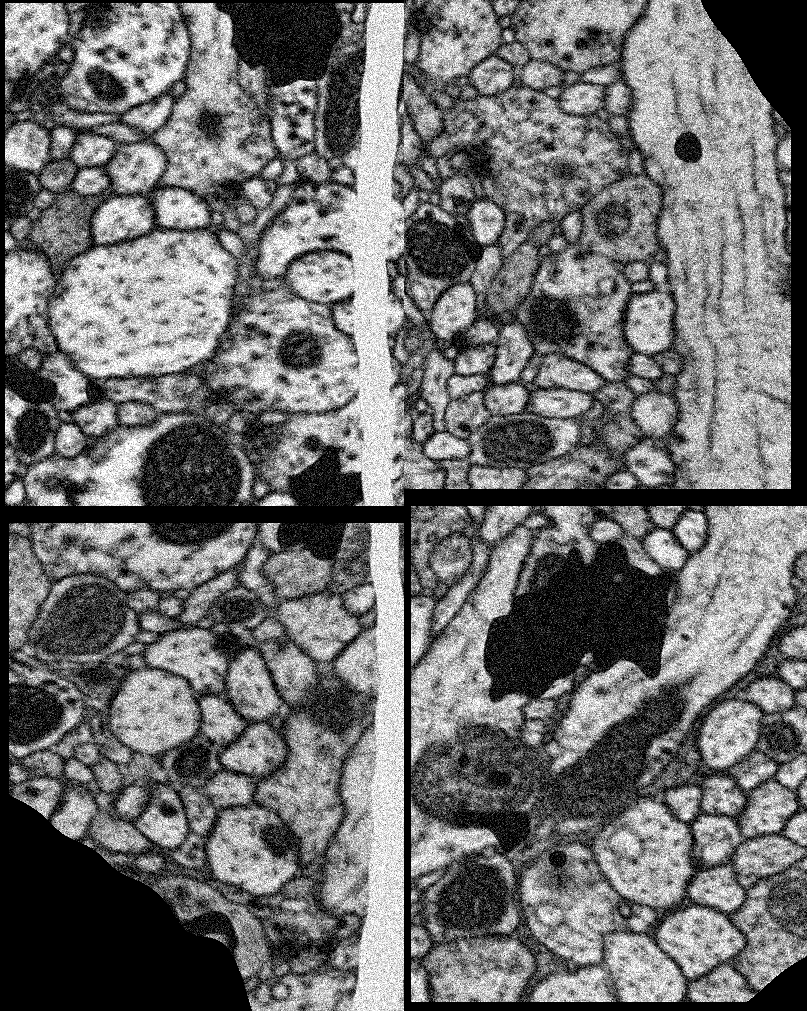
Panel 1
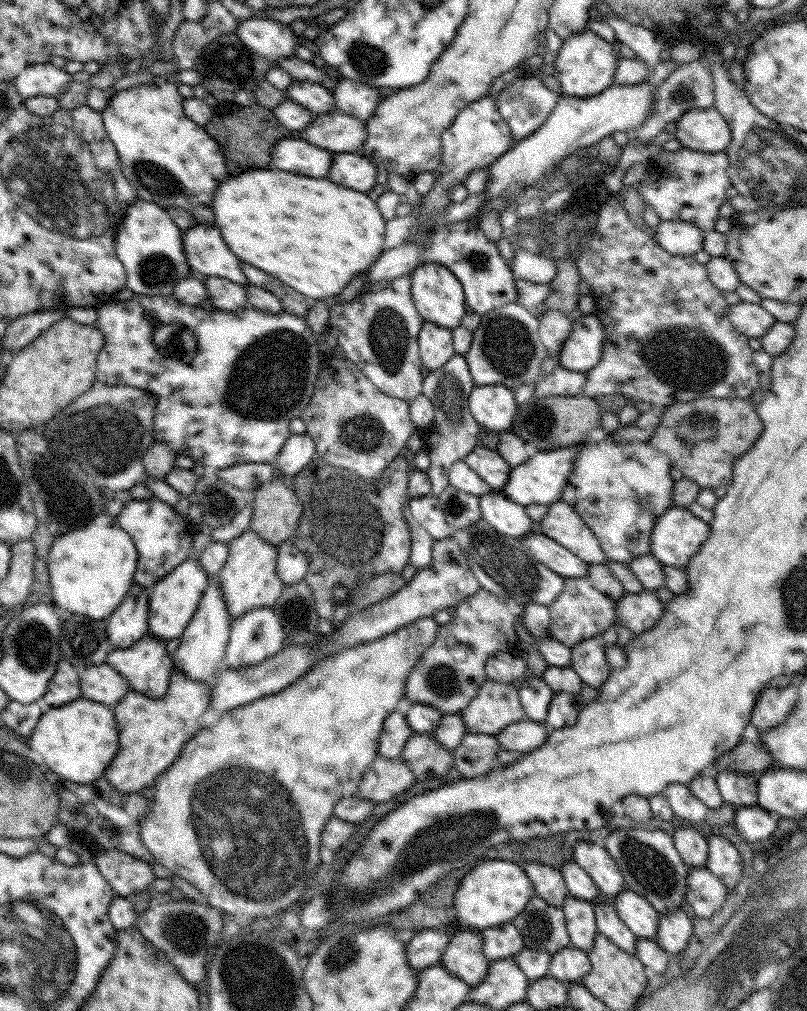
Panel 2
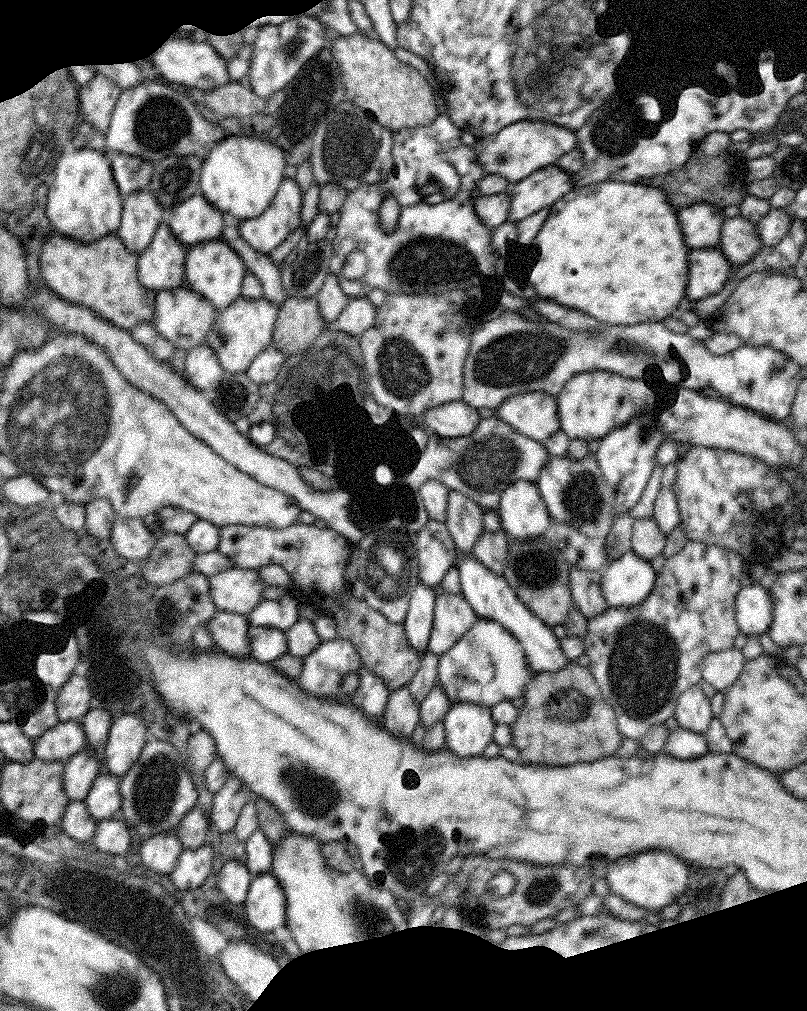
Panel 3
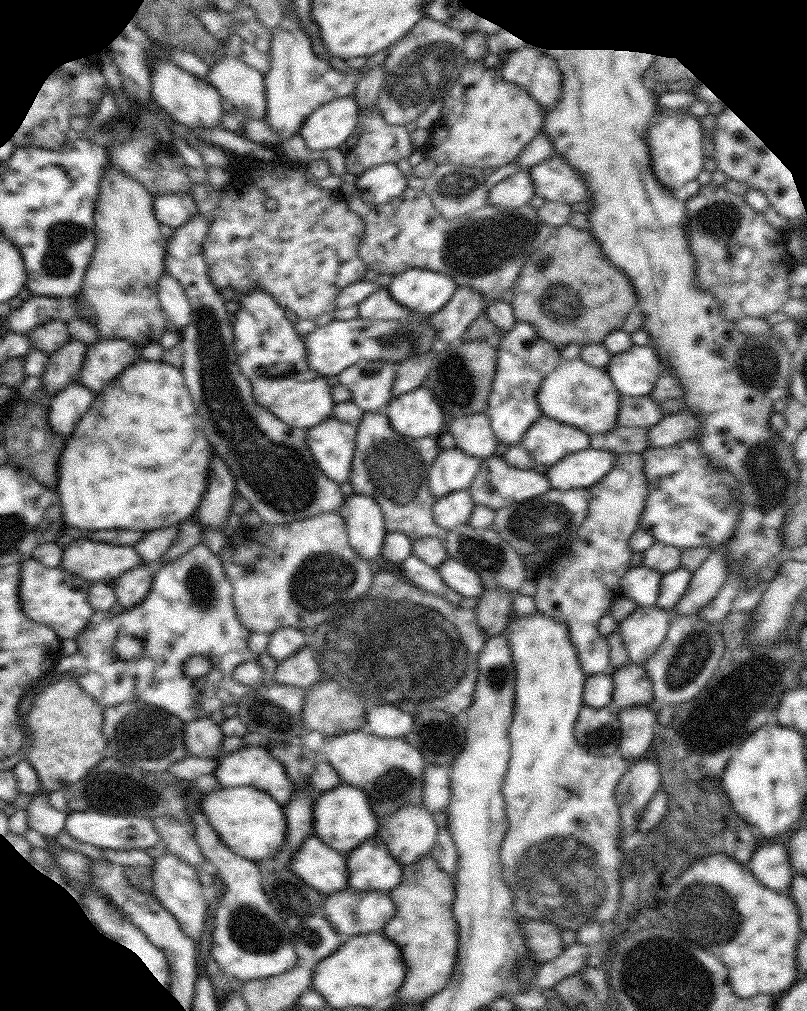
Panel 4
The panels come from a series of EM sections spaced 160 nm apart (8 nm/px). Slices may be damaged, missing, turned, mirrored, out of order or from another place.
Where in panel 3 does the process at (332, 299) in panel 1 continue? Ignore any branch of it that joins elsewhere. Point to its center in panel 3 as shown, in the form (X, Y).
(593, 403)

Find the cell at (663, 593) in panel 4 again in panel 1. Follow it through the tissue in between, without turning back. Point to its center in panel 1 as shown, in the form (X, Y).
(691, 532)

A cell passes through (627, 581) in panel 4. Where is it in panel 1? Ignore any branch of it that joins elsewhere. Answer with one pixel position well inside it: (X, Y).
(662, 545)

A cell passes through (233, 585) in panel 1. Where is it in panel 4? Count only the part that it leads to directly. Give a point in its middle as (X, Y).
(301, 670)

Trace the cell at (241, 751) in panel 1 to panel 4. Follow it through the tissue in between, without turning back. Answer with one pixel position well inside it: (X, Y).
(371, 866)

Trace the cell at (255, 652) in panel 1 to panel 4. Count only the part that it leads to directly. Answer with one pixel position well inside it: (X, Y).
(344, 819)

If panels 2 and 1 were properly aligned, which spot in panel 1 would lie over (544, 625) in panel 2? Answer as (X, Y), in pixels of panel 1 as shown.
(591, 467)

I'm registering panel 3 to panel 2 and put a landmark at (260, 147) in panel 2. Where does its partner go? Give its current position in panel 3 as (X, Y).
(705, 199)

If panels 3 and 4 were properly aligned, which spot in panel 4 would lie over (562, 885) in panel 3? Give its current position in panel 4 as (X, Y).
(716, 202)

